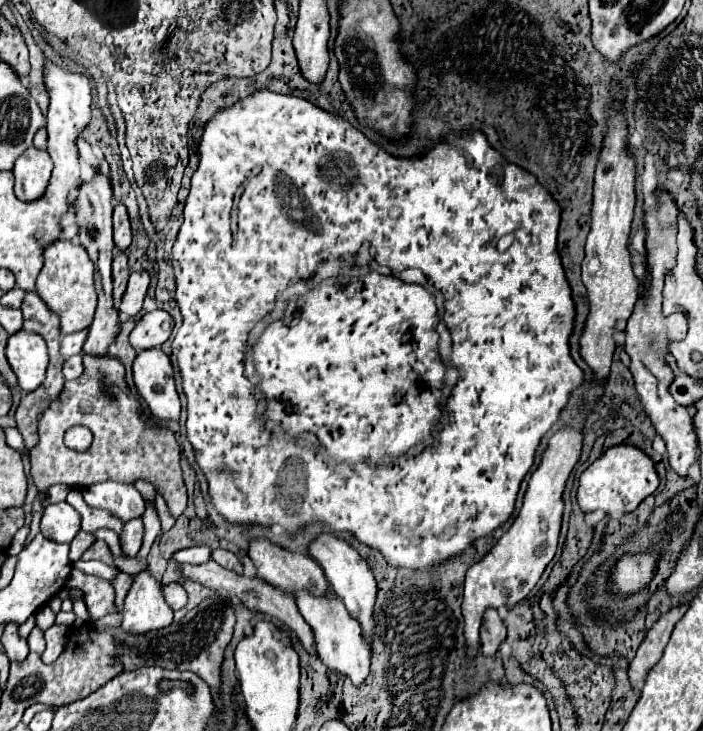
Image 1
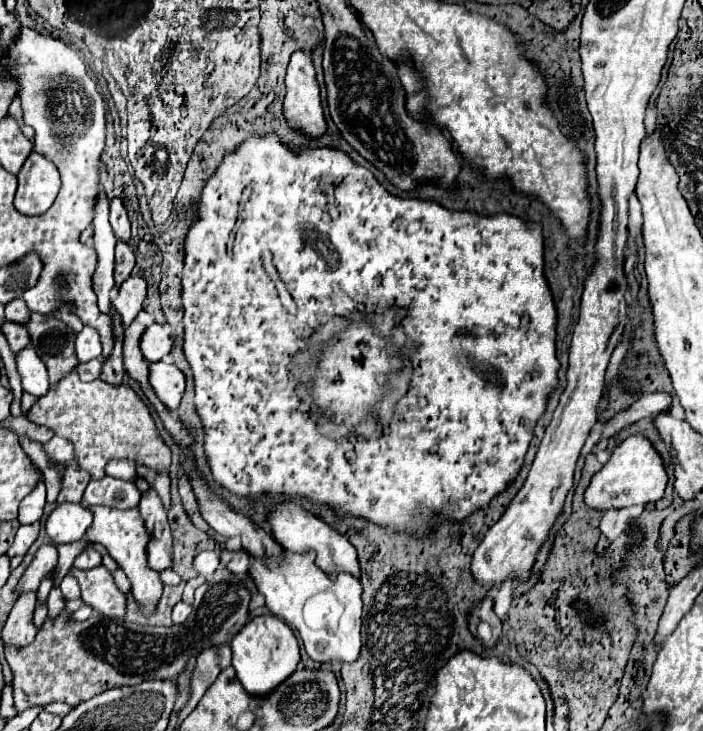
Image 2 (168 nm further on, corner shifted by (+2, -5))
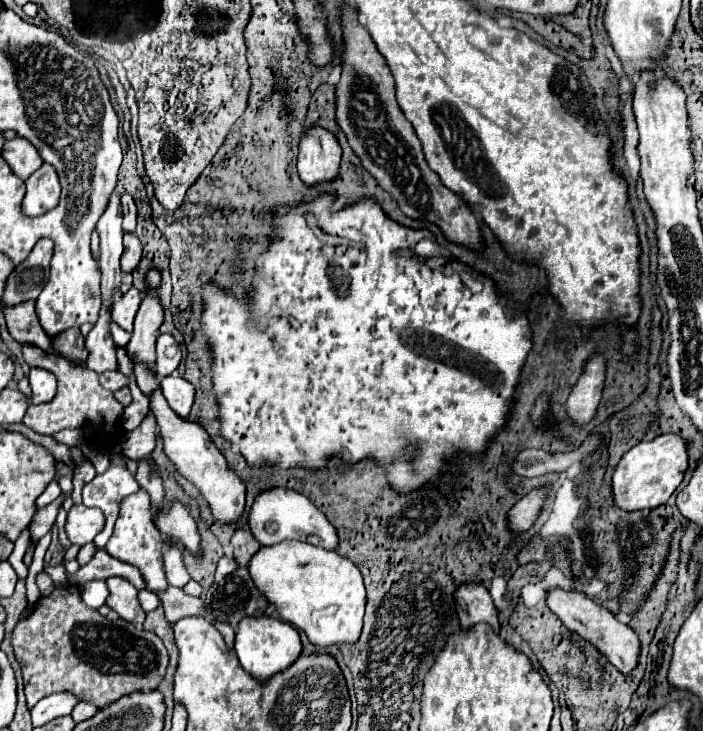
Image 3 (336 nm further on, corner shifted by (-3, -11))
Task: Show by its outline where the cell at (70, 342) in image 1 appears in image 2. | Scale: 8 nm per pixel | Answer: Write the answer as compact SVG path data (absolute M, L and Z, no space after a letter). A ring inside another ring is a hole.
M84 327L76 335L76 353L78 353L78 359L82 363L100 357L102 345L100 345L100 335L98 335L98 331L94 327Z

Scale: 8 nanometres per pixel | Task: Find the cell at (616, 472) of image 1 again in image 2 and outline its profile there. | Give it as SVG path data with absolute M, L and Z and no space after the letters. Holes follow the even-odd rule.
M632 435L624 439L612 453L610 461L592 477L590 487L586 489L586 505L598 511L622 509L630 505L646 505L664 497L668 483L668 473L662 463L660 453L644 435Z

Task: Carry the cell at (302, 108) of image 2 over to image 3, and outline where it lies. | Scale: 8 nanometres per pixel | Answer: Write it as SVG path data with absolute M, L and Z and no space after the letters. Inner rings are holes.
M319 125L303 129L299 141L297 171L307 185L335 179L339 175L339 161L341 145L331 131Z

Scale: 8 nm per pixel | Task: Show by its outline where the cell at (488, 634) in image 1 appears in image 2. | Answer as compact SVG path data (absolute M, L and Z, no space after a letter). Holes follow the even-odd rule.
M484 597L484 599L480 601L480 605L478 605L478 607L470 609L468 627L470 627L472 635L476 635L476 625L478 625L480 621L490 623L490 627L492 627L492 641L496 643L496 641L498 641L498 637L500 637L500 631L502 631L502 621L500 621L500 619L498 619L498 615L494 613L492 605L494 605L494 601L492 601L490 597Z

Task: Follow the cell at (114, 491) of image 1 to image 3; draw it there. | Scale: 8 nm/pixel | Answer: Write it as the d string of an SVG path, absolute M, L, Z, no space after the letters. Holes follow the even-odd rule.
M111 465L103 475L97 475L83 487L83 505L97 507L105 515L105 527L95 537L97 549L103 549L113 533L113 523L119 515L121 501L139 491L139 483L127 467Z

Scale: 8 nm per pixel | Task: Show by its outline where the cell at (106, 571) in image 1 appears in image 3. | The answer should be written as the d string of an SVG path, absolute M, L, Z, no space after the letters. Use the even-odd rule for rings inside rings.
M145 589L137 593L137 599L139 599L143 611L153 611L159 605L159 597L155 593L151 593L151 591L145 591Z

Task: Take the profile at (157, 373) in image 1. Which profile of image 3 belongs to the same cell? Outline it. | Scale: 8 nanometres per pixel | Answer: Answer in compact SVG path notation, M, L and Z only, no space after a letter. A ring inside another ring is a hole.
M173 373L173 375L167 375L161 379L161 389L163 389L163 395L165 395L169 407L177 415L187 417L191 411L191 405L193 405L193 393L195 393L193 385L187 379Z

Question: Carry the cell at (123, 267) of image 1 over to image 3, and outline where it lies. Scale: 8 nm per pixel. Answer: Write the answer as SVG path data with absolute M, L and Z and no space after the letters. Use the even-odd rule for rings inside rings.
M123 235L123 245L125 245L125 251L121 255L121 271L129 275L137 269L141 261L141 243L135 235Z

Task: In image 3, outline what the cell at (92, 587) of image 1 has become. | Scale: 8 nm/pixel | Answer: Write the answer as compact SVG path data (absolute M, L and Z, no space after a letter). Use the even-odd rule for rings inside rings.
M109 577L105 583L109 589L107 607L111 607L121 619L143 625L145 611L137 601L137 589L131 583L127 583L127 579L121 577Z

